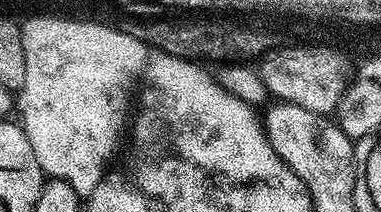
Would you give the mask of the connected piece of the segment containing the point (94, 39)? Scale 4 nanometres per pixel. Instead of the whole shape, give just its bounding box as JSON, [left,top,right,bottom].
[21,20,149,196]

